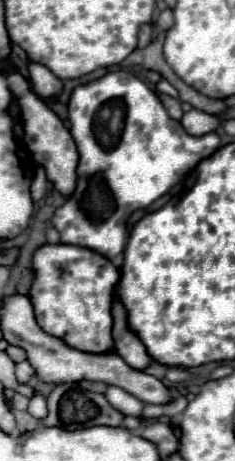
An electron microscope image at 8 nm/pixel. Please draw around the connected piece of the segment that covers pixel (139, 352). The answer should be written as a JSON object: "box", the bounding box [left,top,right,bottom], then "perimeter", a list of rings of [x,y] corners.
{"box":[112,299,150,371],"perimeter":[[[118,299],[112,305],[112,317],[114,317],[114,327],[112,327],[114,353],[120,355],[132,369],[144,371],[150,365],[150,355],[146,353],[142,341],[128,329],[126,311]]]}

